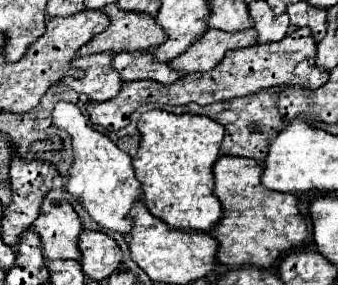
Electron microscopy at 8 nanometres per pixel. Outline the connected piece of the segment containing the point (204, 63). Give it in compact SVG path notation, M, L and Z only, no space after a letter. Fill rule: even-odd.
M208 29L200 39L196 39L182 55L172 59L168 65L180 75L208 71L222 61L226 51L248 47L248 45L254 45L254 29L246 29L238 33Z

